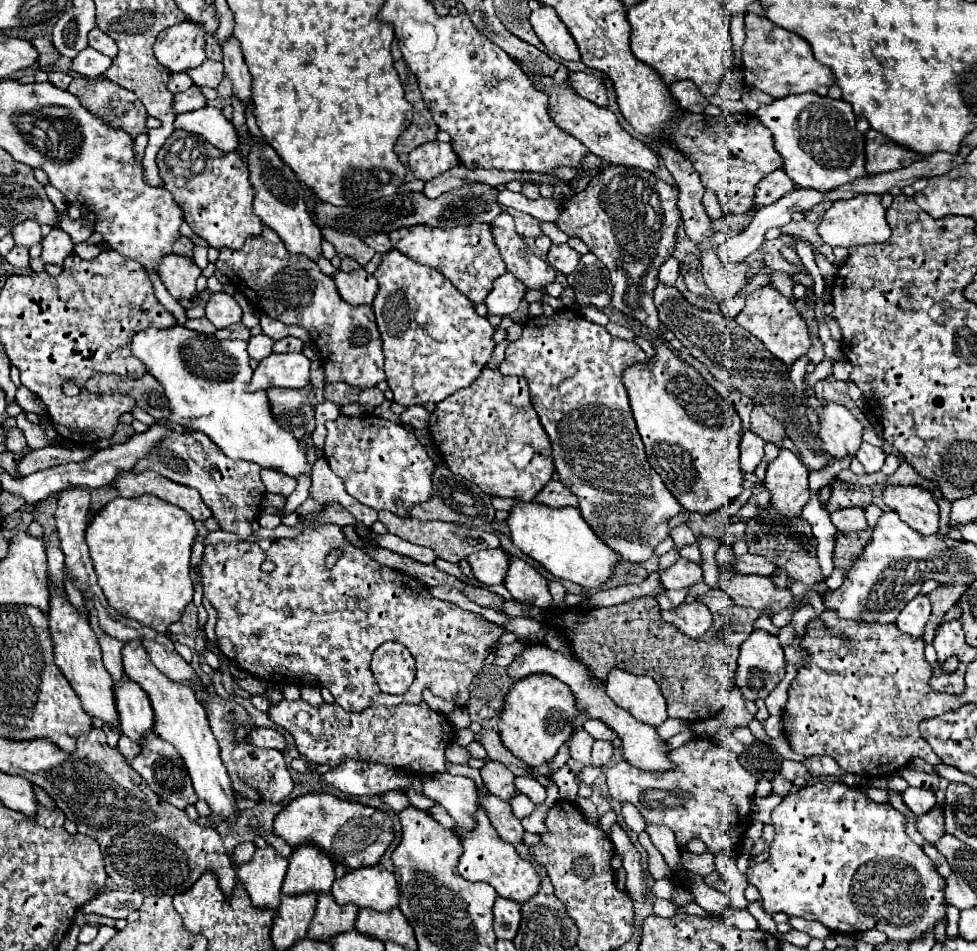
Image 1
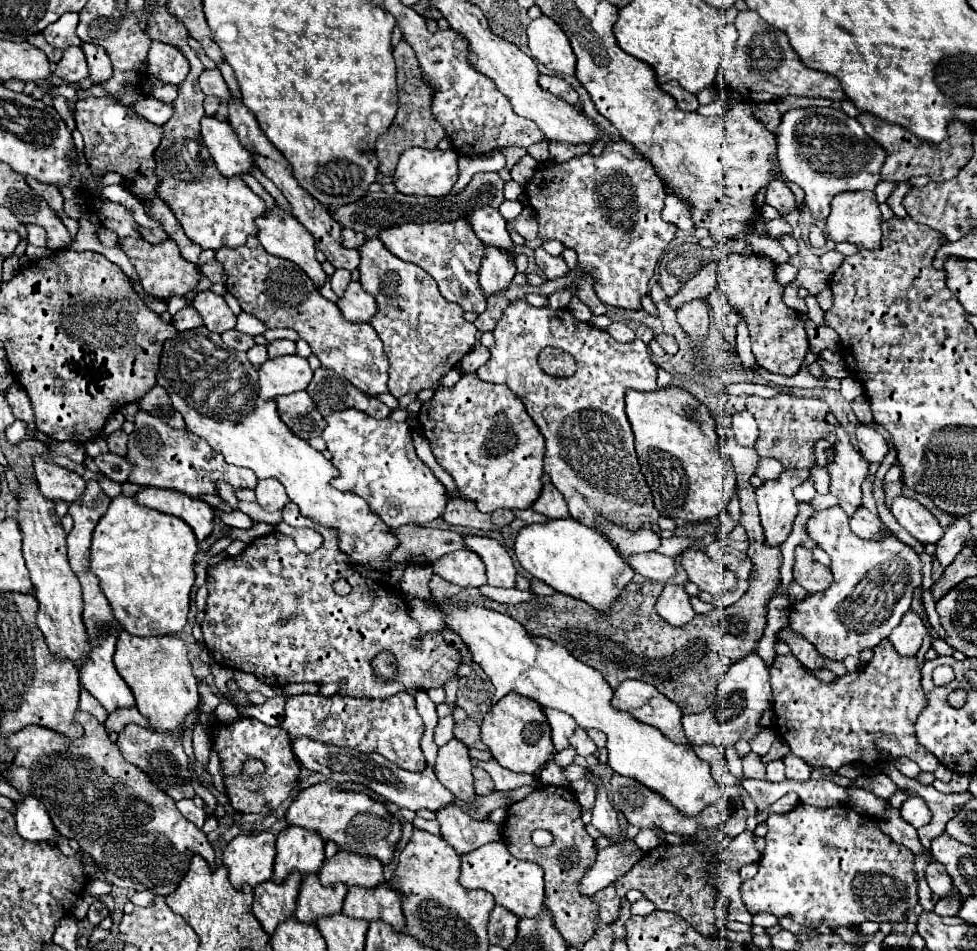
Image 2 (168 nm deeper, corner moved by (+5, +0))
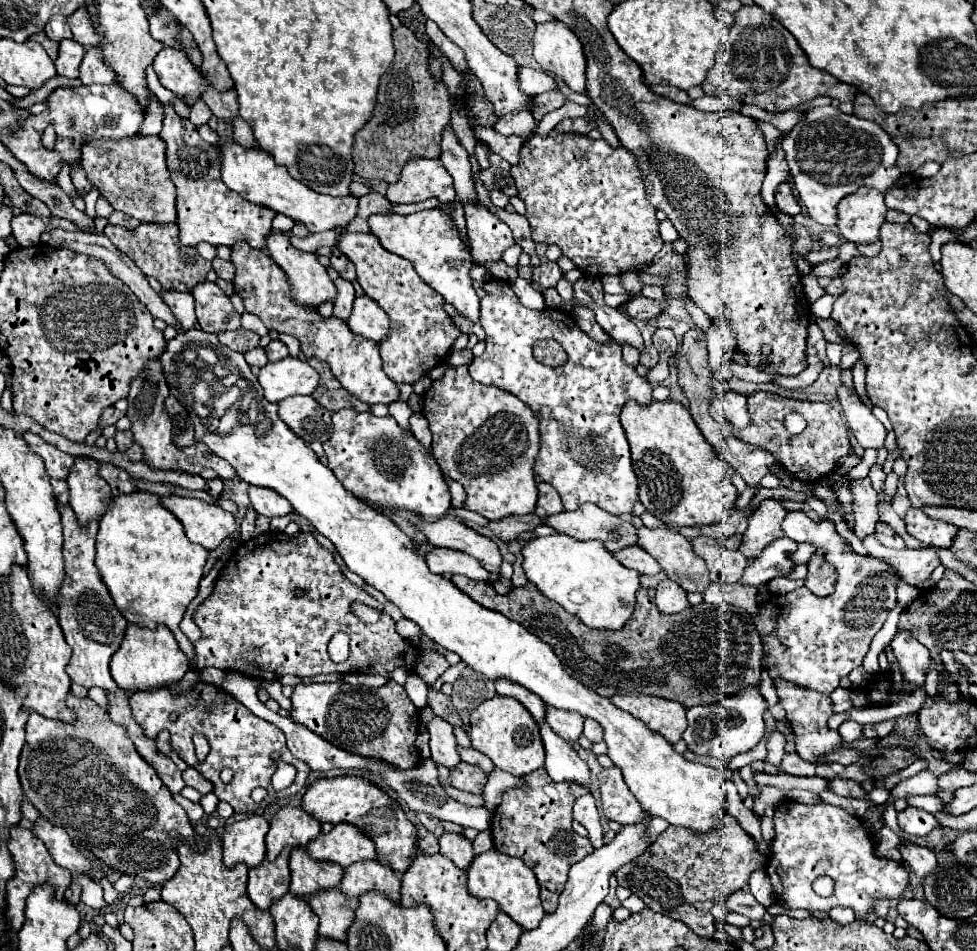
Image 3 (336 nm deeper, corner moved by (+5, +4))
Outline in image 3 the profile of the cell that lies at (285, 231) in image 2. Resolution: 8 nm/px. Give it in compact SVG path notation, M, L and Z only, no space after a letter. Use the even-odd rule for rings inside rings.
M271 232L267 236L267 250L269 256L285 270L289 282L291 282L291 290L293 290L293 298L299 304L307 304L307 306L319 306L325 300L335 300L337 288L331 282L331 278L327 276L325 268L321 266L321 262L317 260L317 256L313 252L303 252L299 248L295 248L291 244L291 236L287 232Z

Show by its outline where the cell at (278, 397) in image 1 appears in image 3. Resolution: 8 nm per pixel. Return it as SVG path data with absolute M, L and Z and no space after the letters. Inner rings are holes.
M289 396L287 400L279 402L279 416L281 420L305 442L325 442L331 436L331 412L327 408L323 408L321 404L317 404L313 400L313 396Z

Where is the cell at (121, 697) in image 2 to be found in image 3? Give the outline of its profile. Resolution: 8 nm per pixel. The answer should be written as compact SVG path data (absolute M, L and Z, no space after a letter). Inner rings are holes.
M71 506L59 508L61 522L63 522L63 558L65 558L65 582L59 596L59 624L65 634L67 644L73 650L71 662L67 666L67 674L75 684L81 684L85 688L103 688L109 692L115 692L119 686L109 674L109 660L119 648L127 620L121 616L121 612L115 608L109 590L105 588L93 560L95 560L95 534L97 534L97 520L91 520L87 528L81 528L75 512L71 512Z

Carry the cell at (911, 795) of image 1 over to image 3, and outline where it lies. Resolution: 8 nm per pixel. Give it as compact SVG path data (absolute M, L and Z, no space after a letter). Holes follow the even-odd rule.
M913 806L901 810L897 814L897 822L911 836L927 836L937 824L937 820L931 812L921 810L921 808L913 808Z

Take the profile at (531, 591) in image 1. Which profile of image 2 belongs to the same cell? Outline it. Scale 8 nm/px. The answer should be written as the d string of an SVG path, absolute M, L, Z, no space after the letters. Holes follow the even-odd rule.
M463 536L465 548L475 552L485 568L487 568L487 584L499 588L513 588L515 586L515 566L509 552L493 538L479 538L479 536Z

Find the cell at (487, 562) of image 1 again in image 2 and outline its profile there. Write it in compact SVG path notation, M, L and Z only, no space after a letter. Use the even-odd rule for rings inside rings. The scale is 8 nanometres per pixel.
M467 548L435 560L431 568L435 574L457 586L483 586L487 582L481 558Z

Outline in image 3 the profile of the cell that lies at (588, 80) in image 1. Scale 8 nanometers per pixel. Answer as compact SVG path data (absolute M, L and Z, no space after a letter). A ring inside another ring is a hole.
M519 68L519 80L523 86L523 92L527 94L543 94L543 92L551 92L557 90L557 82L553 80L553 76L541 72L541 70L533 70L533 68Z

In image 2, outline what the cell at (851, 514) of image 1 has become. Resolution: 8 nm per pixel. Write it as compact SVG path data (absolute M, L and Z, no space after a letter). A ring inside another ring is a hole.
M861 506L855 516L849 518L851 530L855 536L863 538L863 540L879 540L879 534L887 532L889 528L881 522L881 518L873 512L869 512L865 506Z

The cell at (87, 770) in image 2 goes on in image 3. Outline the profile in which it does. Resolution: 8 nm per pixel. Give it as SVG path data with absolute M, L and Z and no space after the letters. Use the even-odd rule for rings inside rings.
M72 693L68 694L66 705L76 714L75 724L49 720L35 712L31 712L27 720L27 742L19 756L19 780L25 798L41 816L47 816L55 826L61 826L73 842L91 850L109 868L127 876L143 876L153 886L163 886L179 868L175 844L187 842L191 848L197 848L195 830L185 810L173 800L173 794L137 754L123 728L111 722L107 712L103 712L91 698L78 698Z

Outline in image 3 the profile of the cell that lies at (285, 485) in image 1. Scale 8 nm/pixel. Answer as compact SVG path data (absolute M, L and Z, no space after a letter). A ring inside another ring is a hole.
M251 484L251 486L249 486L249 498L251 498L251 506L253 506L259 514L263 514L263 516L267 516L267 518L285 516L285 514L289 514L289 512L293 510L291 504L289 504L281 494L277 494L277 492L271 490L271 488L265 488L265 486L255 486L255 484Z

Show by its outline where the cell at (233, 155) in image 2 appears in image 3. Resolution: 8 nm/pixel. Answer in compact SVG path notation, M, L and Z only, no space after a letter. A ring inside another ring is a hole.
M219 138L217 148L221 152L221 180L225 182L227 188L235 190L237 194L245 196L251 202L263 204L275 212L281 212L293 220L303 222L309 228L309 232L323 232L323 230L331 230L337 226L345 228L349 220L355 216L357 202L359 202L357 196L351 196L351 194L323 196L307 188L305 184L299 184L299 180L283 172L283 168L275 164L273 156L269 156L269 152L265 152L259 146L245 148L235 140Z

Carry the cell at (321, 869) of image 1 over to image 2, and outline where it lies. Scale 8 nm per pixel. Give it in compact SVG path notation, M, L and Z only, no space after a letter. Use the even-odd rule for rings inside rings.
M287 826L277 834L277 854L275 854L275 864L273 864L273 880L283 882L289 872L299 870L301 874L317 874L321 864L325 860L325 850L323 850L323 838L311 830L303 830L299 826Z

